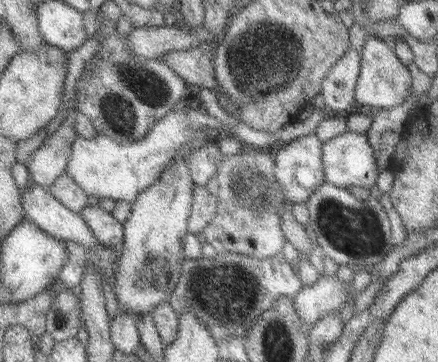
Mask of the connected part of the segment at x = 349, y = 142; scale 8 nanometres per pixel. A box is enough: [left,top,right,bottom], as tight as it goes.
[321,131,380,189]

